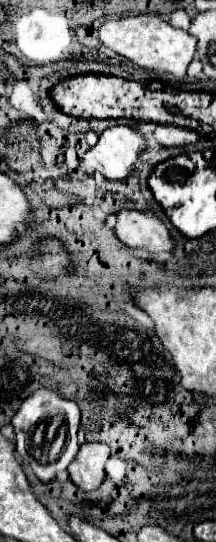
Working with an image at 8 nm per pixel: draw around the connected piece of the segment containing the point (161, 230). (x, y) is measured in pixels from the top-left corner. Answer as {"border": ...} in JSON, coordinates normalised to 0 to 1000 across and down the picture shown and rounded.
{"border":[[[551,389],[532,430],[560,448],[690,467],[801,463],[810,445],[745,404],[662,389]]]}

